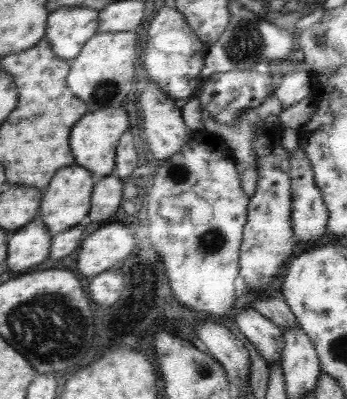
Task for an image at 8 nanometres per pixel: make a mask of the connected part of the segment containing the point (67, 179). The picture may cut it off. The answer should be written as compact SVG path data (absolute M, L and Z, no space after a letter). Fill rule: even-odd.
M79 166L61 168L57 174L53 175L48 188L42 192L38 211L38 217L51 236L59 235L61 232L70 230L87 221L94 185L93 179L94 176L89 170L79 168Z

